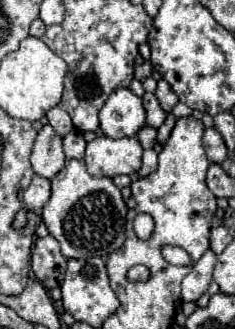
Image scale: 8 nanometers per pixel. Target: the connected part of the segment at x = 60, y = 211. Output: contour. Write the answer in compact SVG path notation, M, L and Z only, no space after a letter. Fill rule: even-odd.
M69 160L67 166L51 180L51 200L45 204L43 222L53 238L61 244L65 258L91 258L97 254L107 260L111 252L125 242L127 206L121 190L111 178L95 178L87 172L83 160Z

